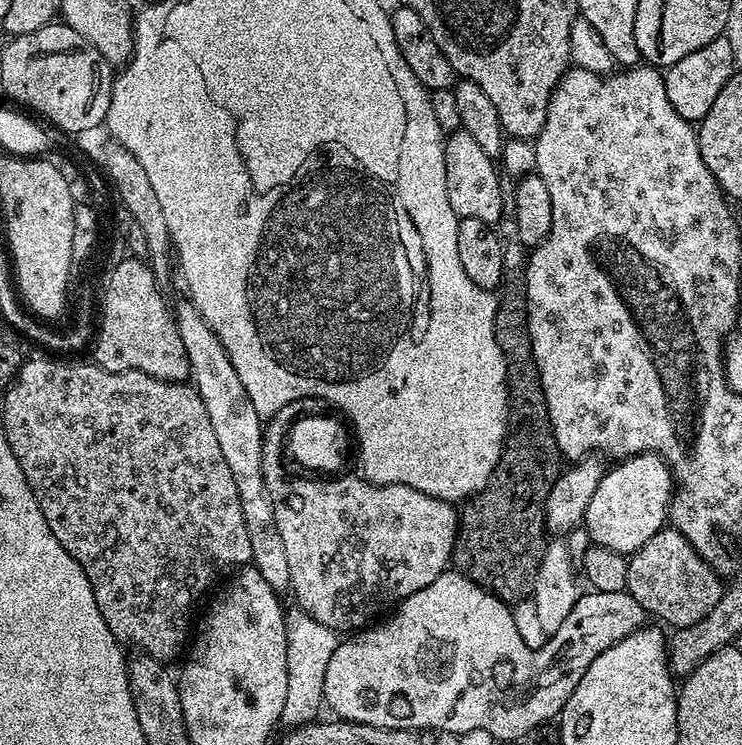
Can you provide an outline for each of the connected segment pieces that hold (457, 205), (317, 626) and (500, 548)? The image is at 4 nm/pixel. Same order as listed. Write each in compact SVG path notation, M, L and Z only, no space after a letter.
M462 130L459 132L451 133L444 141L444 157L446 158L446 194L448 195L448 201L450 202L450 206L454 210L454 214L460 220L465 220L466 218L478 218L478 222L486 222L487 224L491 224L493 226L499 225L500 215L503 212L506 212L506 192L504 196L504 192L500 189L500 176L501 173L498 171L496 173L496 168L494 165L493 157L487 156L482 150L482 146L478 146L478 141L475 138L470 138L470 134L466 134Z
M298 606L285 613L287 622L287 686L285 705L280 715L281 723L288 728L315 721L324 701L324 684L327 663L338 643L337 633Z
M526 398L524 422L516 428L514 438L504 437L500 461L492 471L488 484L481 492L463 501L459 509L456 545L452 551L452 564L455 571L461 572L466 578L485 588L487 592L492 592L499 600L517 602L529 599L546 547L544 527L546 498L550 498L550 486L554 486L561 471L562 457L556 440L548 434L547 416L544 416L542 398Z

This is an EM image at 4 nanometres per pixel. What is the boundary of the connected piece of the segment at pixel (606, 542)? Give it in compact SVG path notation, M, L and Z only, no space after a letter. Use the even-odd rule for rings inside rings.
M653 452L627 457L612 467L605 471L594 498L590 498L590 506L586 506L583 528L589 532L592 544L631 554L646 546L669 519L668 506L674 491L672 470Z

